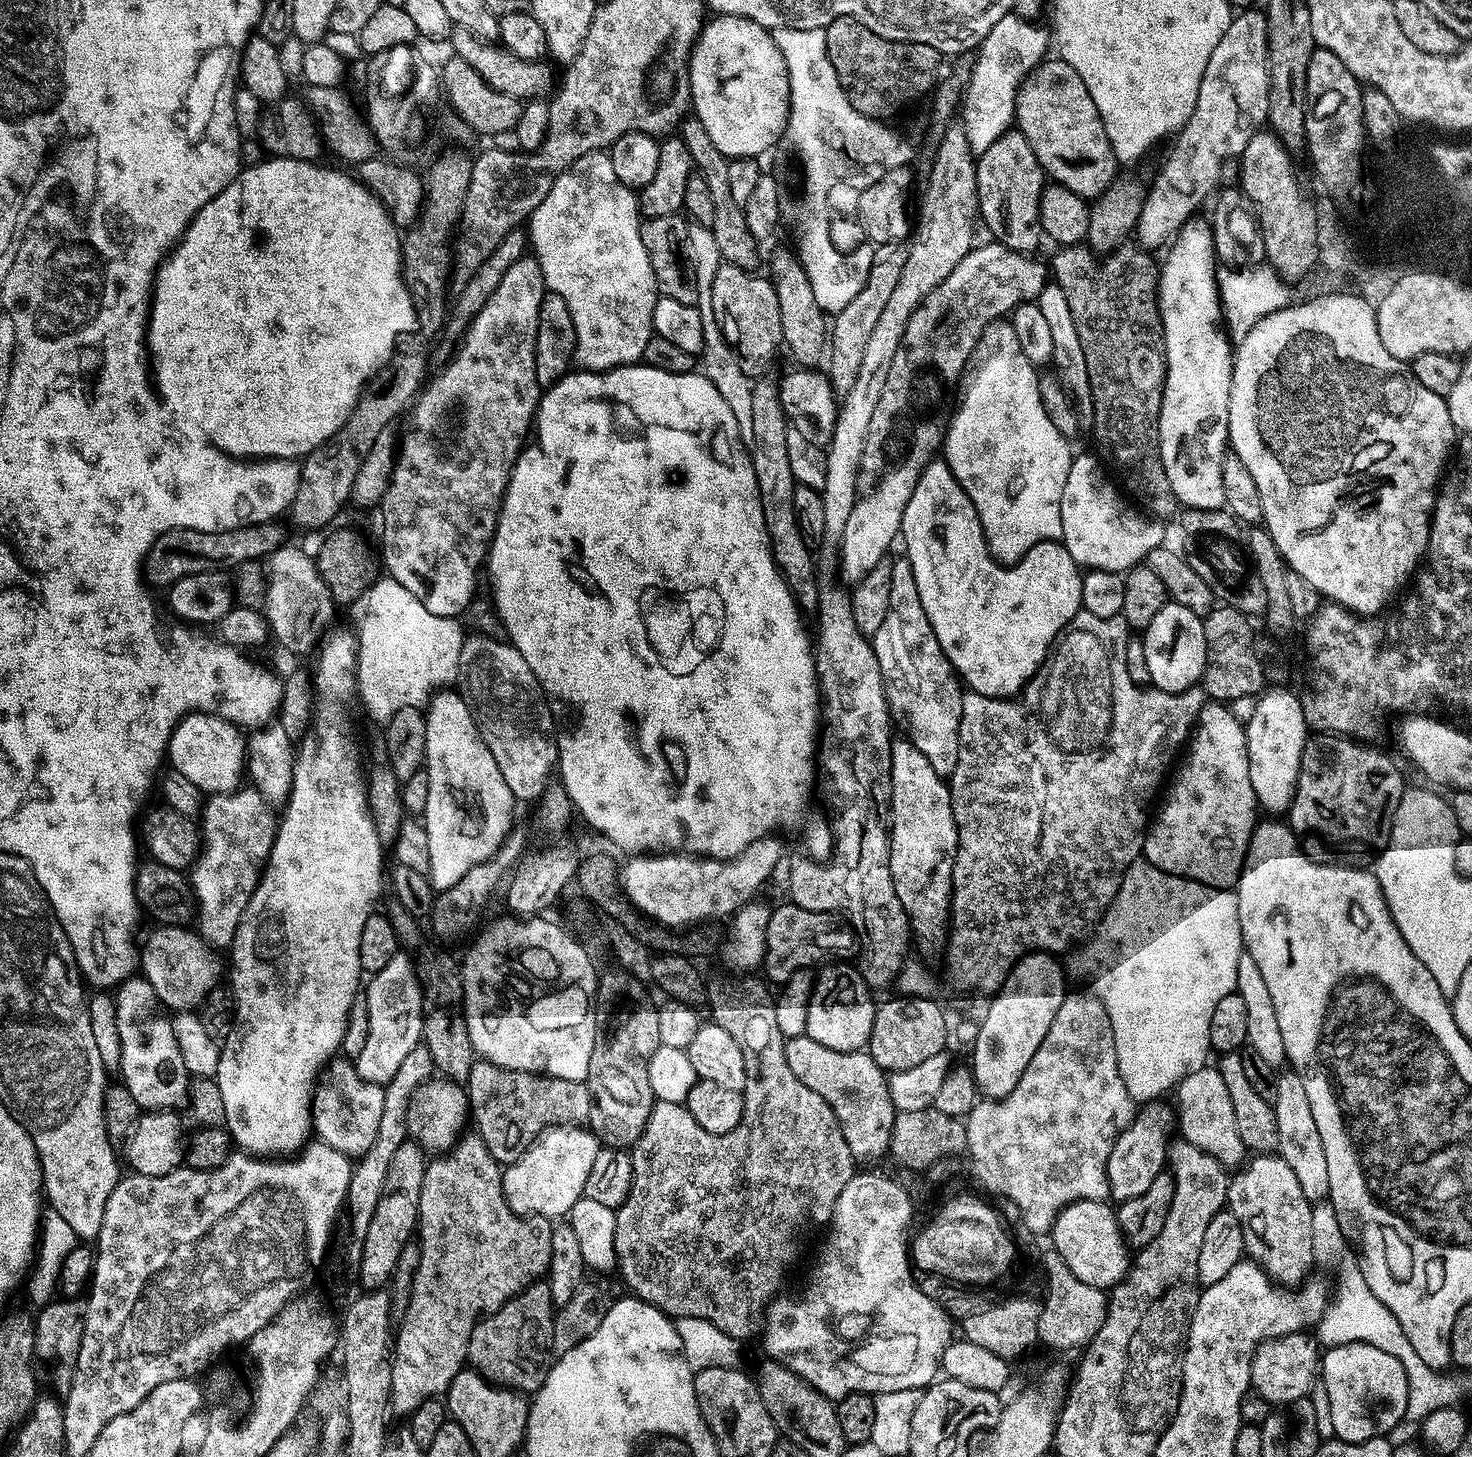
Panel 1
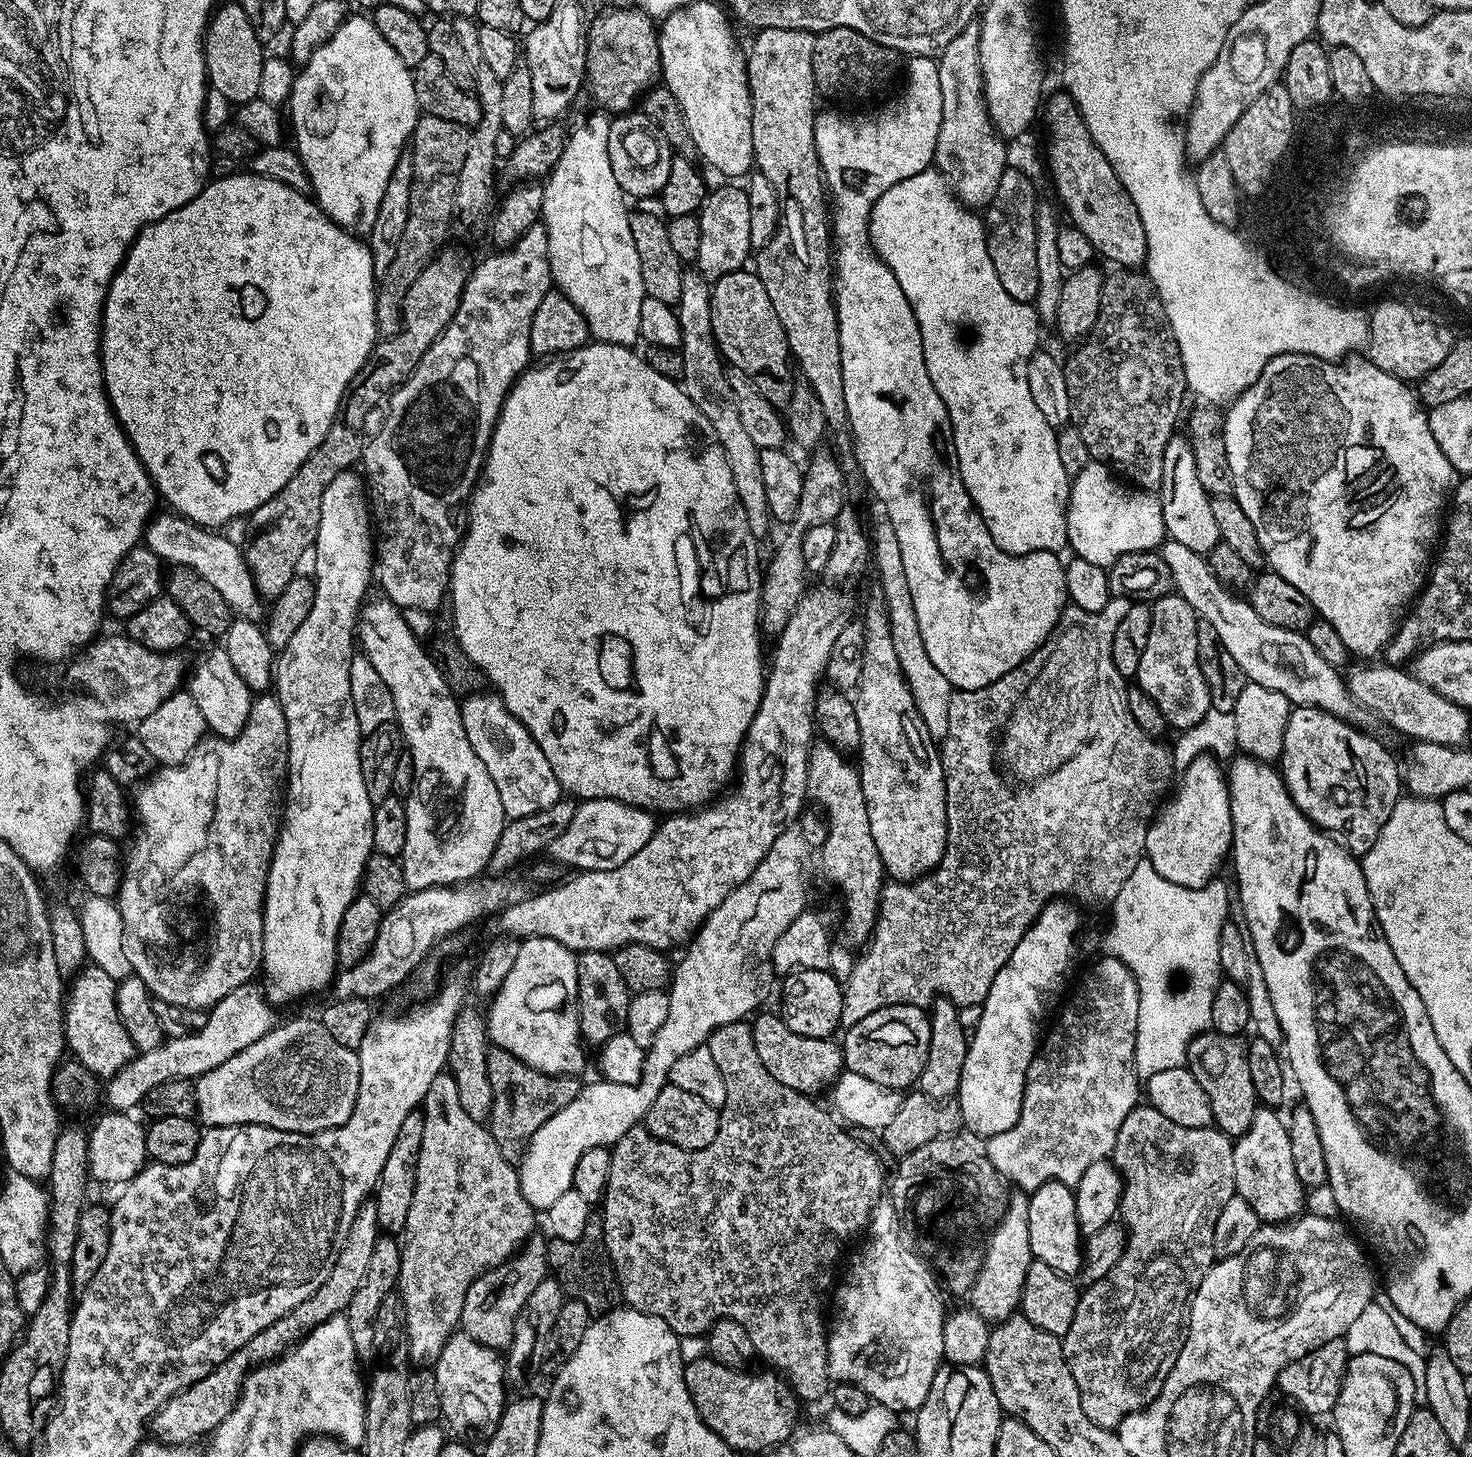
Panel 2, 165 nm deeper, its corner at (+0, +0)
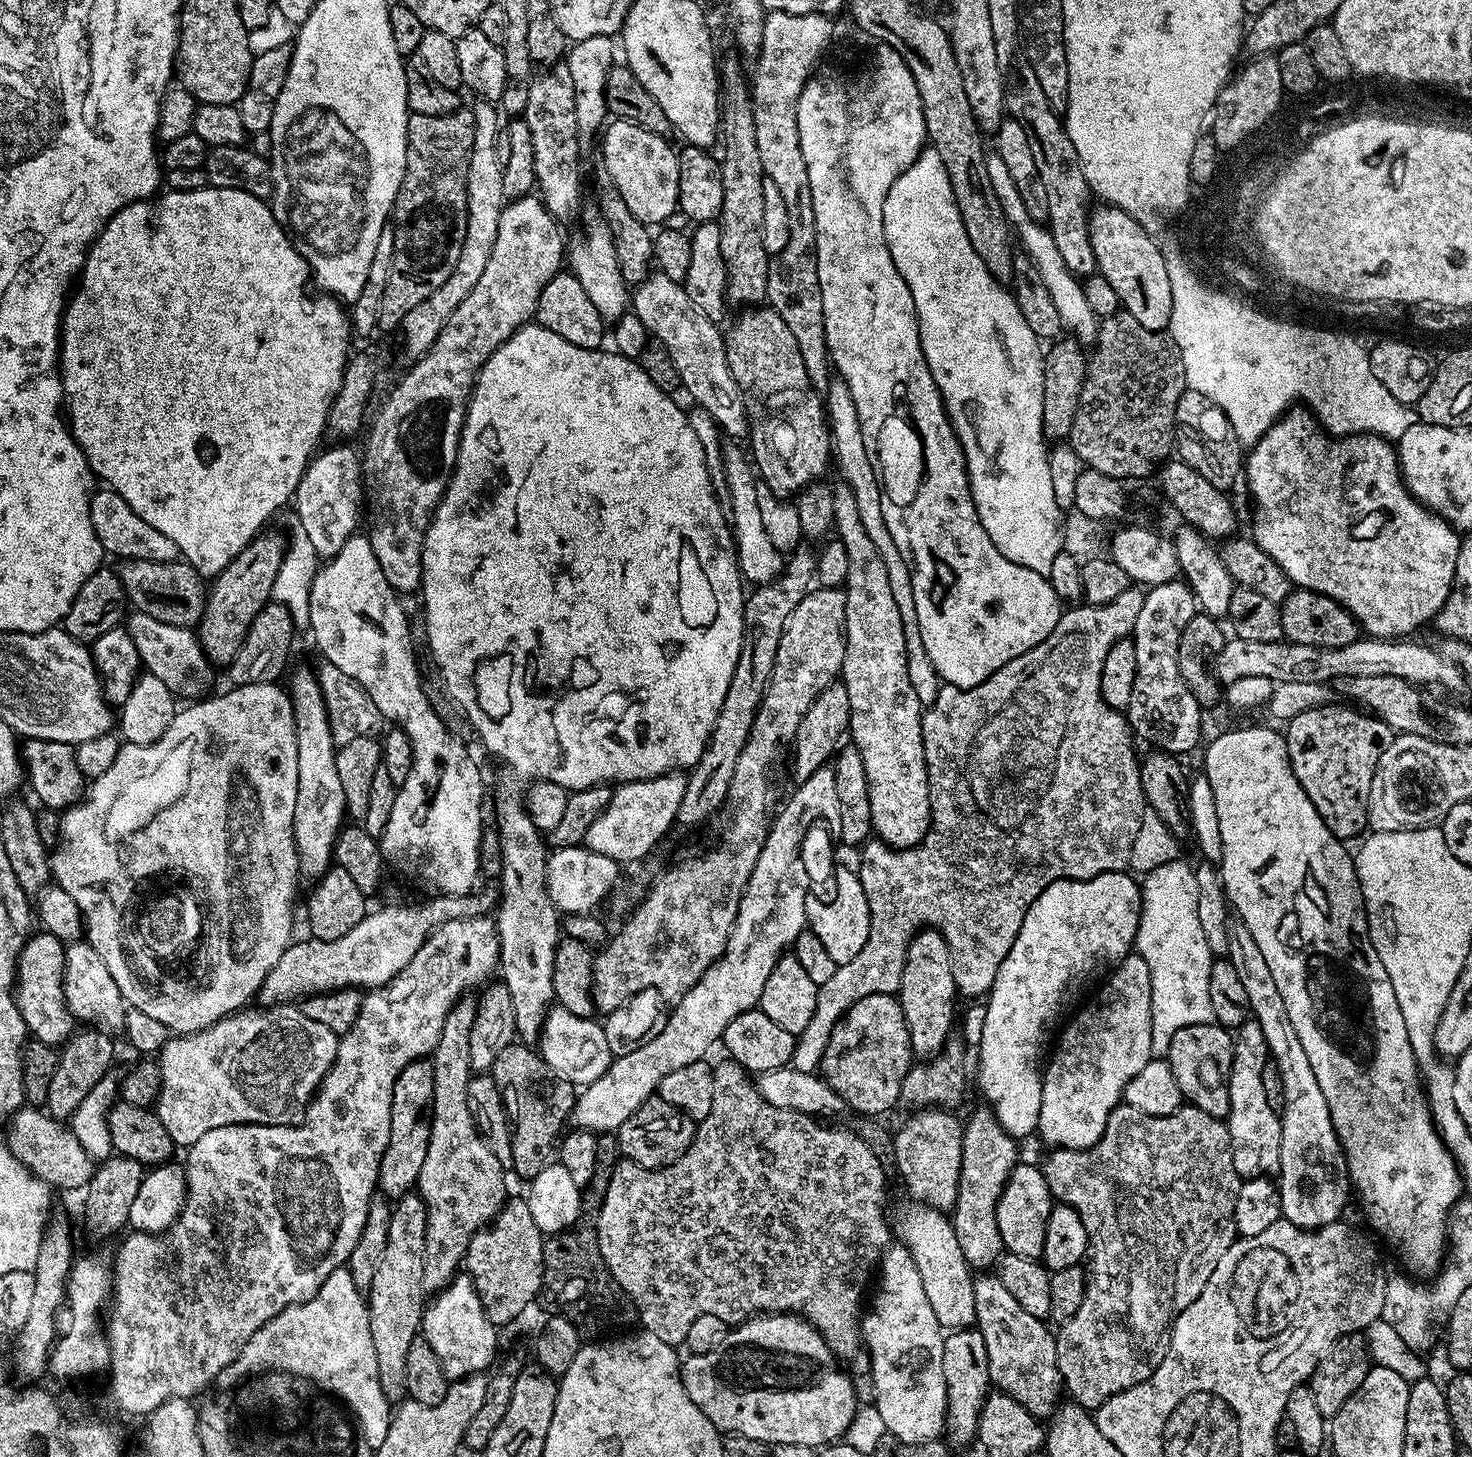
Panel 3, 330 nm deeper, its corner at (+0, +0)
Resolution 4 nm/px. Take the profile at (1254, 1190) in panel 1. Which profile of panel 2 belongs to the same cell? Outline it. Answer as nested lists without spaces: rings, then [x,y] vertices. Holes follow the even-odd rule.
[[[1267,1106],[1257,1107],[1254,1122],[1246,1134],[1235,1137],[1234,1178],[1236,1195],[1243,1198],[1258,1214],[1265,1225],[1291,1222],[1306,1208],[1306,1189],[1294,1170],[1294,1153],[1290,1150],[1288,1124],[1276,1117],[1277,1113]]]

